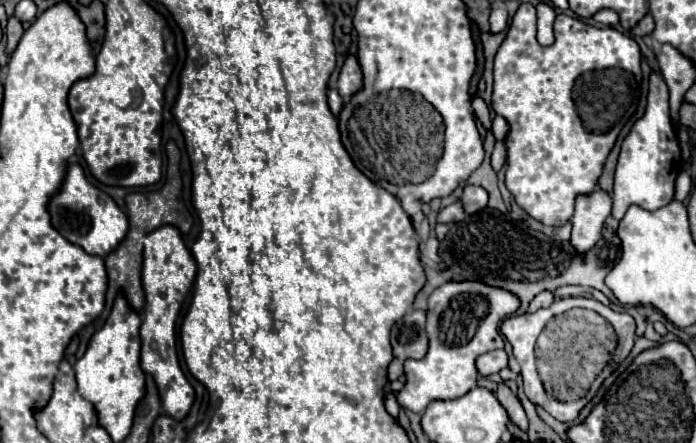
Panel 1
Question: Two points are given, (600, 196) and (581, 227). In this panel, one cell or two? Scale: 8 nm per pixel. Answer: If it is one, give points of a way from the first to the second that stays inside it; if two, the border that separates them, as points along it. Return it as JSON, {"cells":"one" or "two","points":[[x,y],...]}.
{"cells":"one","points":[[591,213]]}

